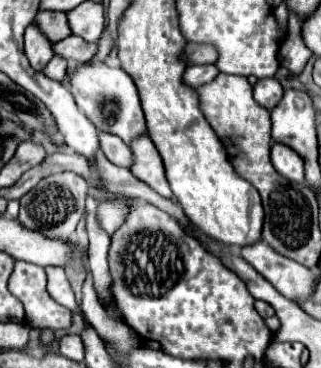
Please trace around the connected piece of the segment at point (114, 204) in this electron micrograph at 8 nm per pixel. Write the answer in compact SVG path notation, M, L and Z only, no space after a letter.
M116 199L116 201L102 201L96 209L96 219L100 223L100 227L112 235L122 223L124 223L124 217L128 213L128 207L126 207L126 201L124 199Z

